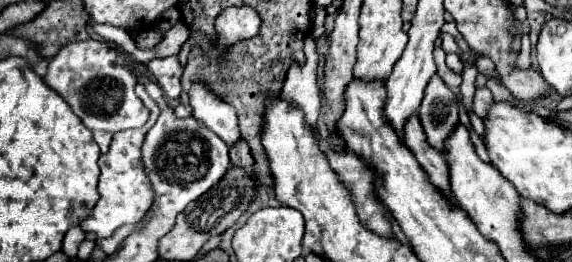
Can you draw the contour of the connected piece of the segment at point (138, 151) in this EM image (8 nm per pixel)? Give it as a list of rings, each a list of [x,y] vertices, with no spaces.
[[[136,85],[136,95],[150,109],[150,119],[140,129],[126,129],[122,133],[114,133],[108,153],[100,155],[100,161],[98,161],[100,171],[102,171],[100,179],[98,179],[100,199],[98,199],[96,207],[92,209],[92,213],[80,223],[80,229],[84,233],[94,233],[98,239],[110,237],[122,225],[138,223],[144,217],[144,213],[150,209],[152,201],[154,201],[154,189],[150,185],[150,179],[148,179],[148,175],[144,171],[144,163],[142,163],[142,141],[144,141],[144,135],[148,133],[148,129],[156,123],[156,119],[160,115],[160,107],[146,93],[146,89],[142,85]]]

